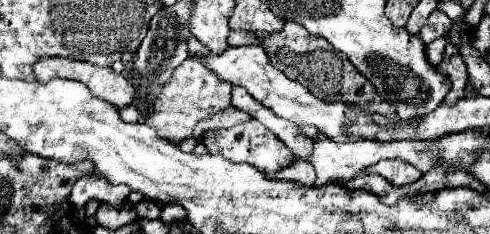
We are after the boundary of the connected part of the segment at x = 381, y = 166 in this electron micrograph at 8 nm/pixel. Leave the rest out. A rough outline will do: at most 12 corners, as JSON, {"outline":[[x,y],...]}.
{"outline":[[383,159],[367,173],[379,173],[393,185],[409,185],[423,175],[399,159]]}

